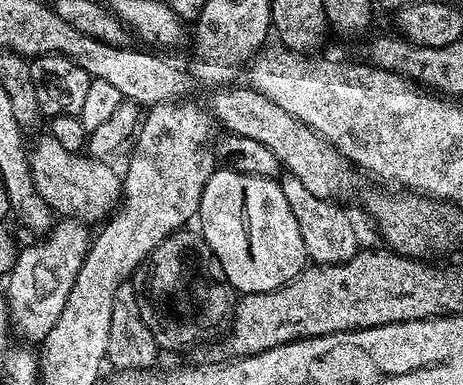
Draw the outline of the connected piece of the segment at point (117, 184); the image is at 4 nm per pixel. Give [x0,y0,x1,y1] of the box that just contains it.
[28,134,122,222]

